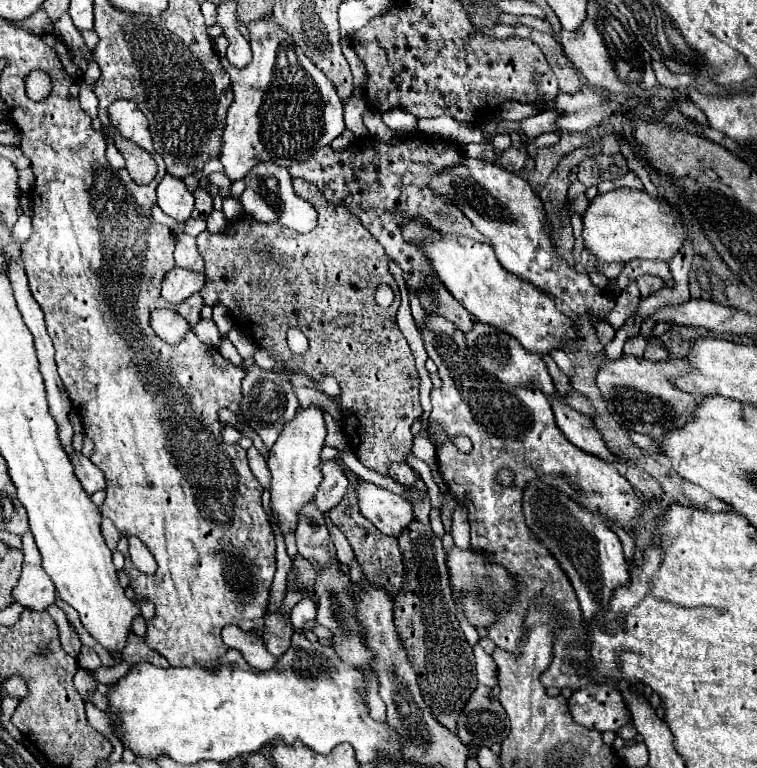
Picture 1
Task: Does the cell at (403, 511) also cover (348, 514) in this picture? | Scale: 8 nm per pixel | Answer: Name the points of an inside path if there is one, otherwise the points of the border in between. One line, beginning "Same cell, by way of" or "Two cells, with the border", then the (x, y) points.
Two cells, with the border (359, 479), (356, 482), (355, 489), (360, 514), (366, 520), (372, 522), (380, 532), (397, 537)

